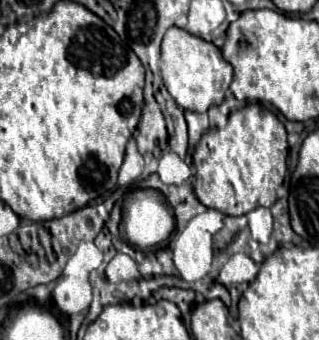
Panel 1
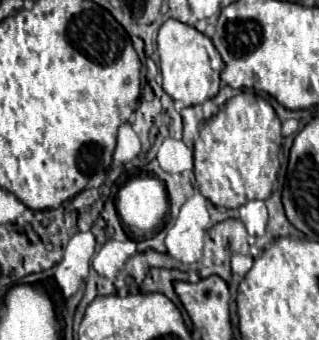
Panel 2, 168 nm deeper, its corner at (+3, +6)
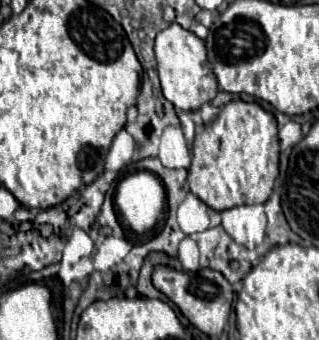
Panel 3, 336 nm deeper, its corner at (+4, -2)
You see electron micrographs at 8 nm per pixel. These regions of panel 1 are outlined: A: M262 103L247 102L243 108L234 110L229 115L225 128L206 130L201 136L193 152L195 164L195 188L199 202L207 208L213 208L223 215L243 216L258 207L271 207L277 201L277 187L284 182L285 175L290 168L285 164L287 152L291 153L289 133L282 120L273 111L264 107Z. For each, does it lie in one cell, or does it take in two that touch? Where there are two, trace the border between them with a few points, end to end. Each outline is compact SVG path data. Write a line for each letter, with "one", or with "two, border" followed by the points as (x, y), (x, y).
A: one

